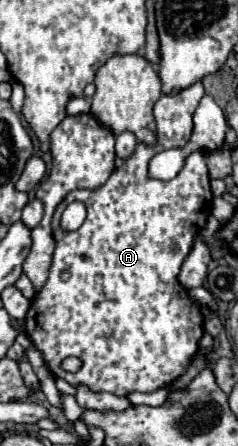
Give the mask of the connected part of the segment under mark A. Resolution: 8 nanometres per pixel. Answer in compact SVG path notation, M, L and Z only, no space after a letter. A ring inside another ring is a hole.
M194 83L174 95L162 95L154 105L158 143L148 147L144 143L136 145L130 159L118 167L110 179L98 189L78 189L64 197L56 207L52 219L52 231L56 239L54 263L50 277L42 291L32 299L26 315L26 333L32 343L40 349L48 369L66 379L70 385L88 385L94 391L108 391L114 395L128 395L132 391L156 391L170 385L190 361L196 357L200 337L204 333L204 317L200 305L188 297L188 291L178 283L178 271L192 249L194 237L206 225L212 211L212 191L206 167L206 155L202 151L190 153L186 157L184 169L176 179L160 181L148 177L148 163L156 153L172 147L184 147L192 135L192 113L204 95L202 83ZM82 201L88 209L86 221L76 231L64 231L60 227L60 215L68 203ZM62 273L68 273L68 279ZM66 357L78 357L82 367L76 373L66 373L62 361Z

